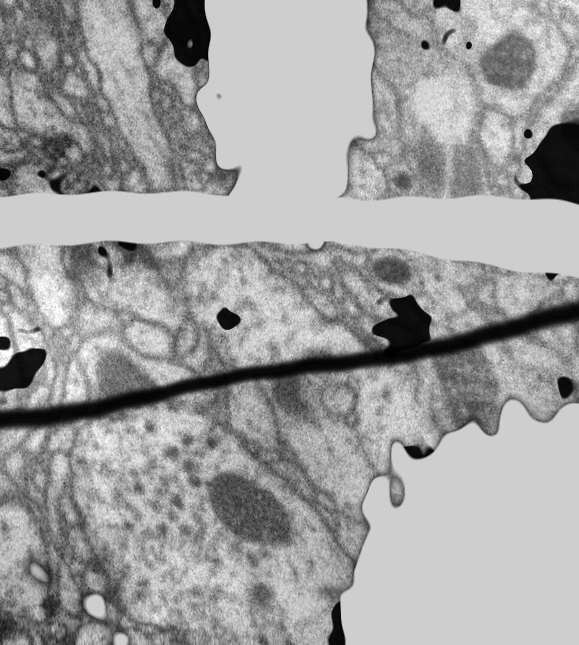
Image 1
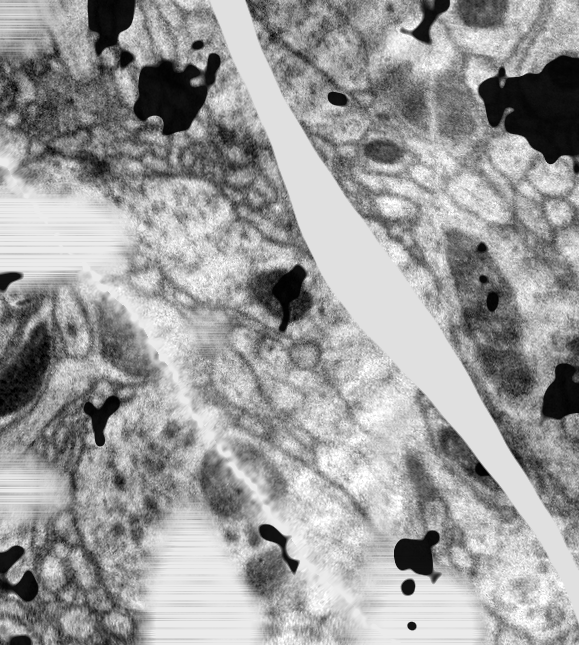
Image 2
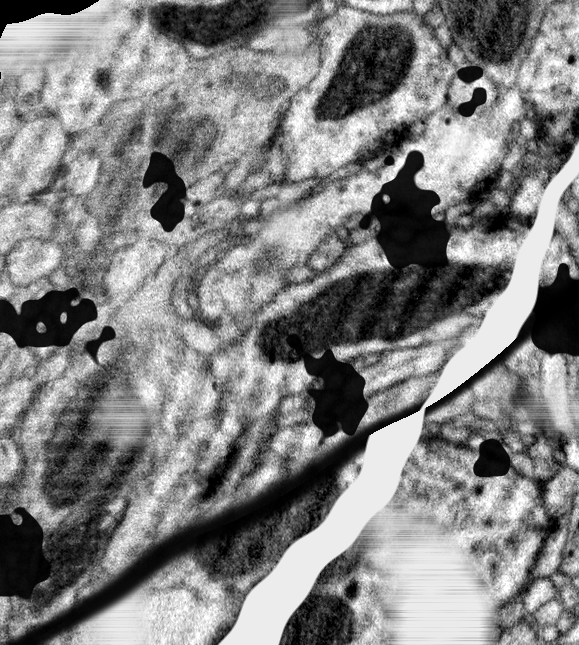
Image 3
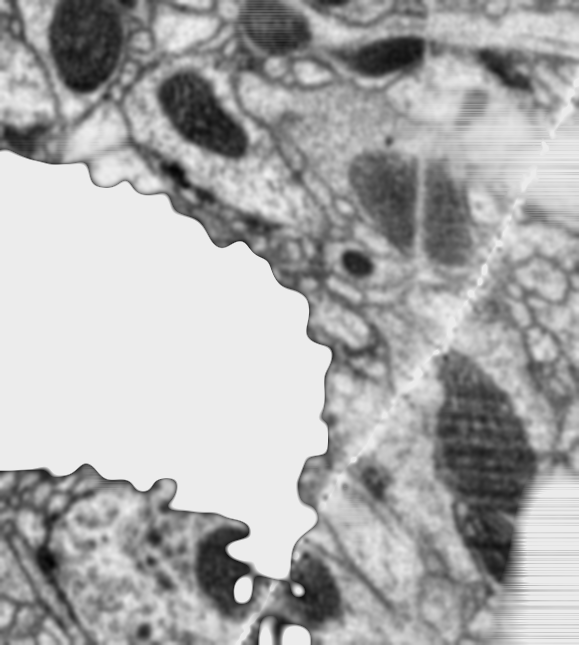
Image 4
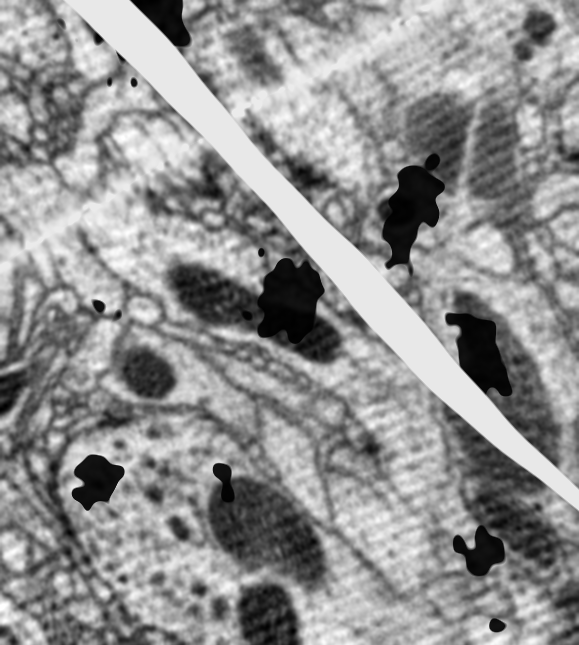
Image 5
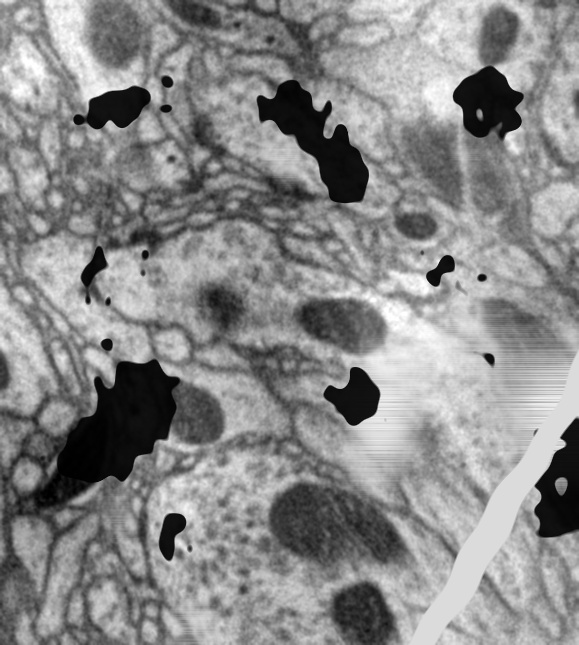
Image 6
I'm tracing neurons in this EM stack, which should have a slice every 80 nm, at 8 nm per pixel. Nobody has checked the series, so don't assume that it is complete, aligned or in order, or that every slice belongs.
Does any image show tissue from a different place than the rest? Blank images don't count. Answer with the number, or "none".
none

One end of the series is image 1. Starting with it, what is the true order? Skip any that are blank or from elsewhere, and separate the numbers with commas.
1, 2, 6, 5, 4, 3

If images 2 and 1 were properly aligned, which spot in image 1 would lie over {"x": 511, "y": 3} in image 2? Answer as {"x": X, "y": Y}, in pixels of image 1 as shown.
{"x": 533, "y": 62}

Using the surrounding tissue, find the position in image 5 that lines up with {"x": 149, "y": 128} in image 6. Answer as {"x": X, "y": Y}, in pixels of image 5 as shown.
{"x": 139, "y": 98}

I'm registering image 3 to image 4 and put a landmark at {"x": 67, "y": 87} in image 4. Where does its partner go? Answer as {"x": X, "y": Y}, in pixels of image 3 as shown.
{"x": 509, "y": 59}

